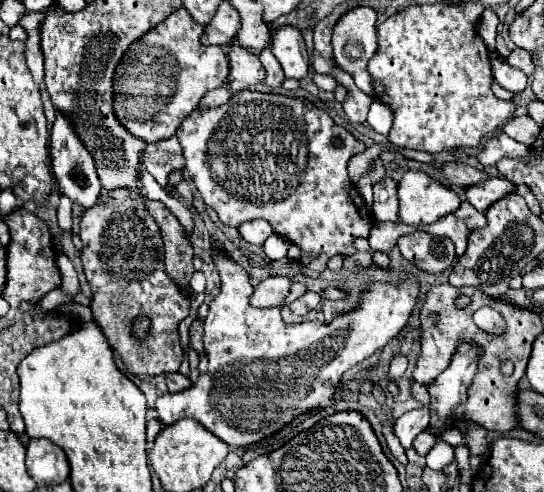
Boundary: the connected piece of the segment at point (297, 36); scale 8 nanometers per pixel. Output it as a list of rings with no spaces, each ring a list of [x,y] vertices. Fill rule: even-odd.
[[[282,26],[272,36],[272,54],[282,64],[286,78],[302,80],[310,72],[310,56],[298,28]]]

